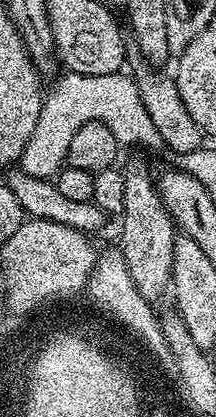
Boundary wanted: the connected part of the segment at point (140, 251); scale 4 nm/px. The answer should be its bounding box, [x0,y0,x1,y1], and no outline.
[118,156,178,302]

